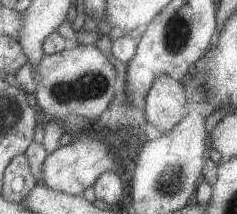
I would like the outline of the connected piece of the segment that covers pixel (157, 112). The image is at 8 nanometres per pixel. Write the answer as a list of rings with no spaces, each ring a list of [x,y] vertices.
[[[163,75],[156,78],[143,105],[147,120],[161,134],[167,134],[184,119],[185,102],[187,102],[185,86],[181,84],[181,81],[169,75]]]

